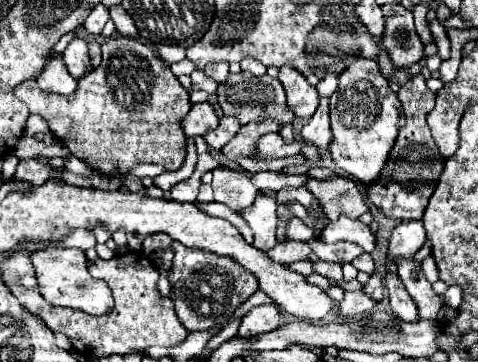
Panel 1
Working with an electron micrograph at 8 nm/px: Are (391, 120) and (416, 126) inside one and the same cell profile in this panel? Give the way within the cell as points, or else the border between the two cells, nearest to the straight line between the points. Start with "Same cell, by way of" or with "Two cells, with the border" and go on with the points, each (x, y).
Two cells, with the border (364, 187), (373, 186), (378, 182), (379, 177), (382, 176), (383, 169), (386, 169), (387, 161), (395, 146), (400, 130), (406, 125), (407, 121)

